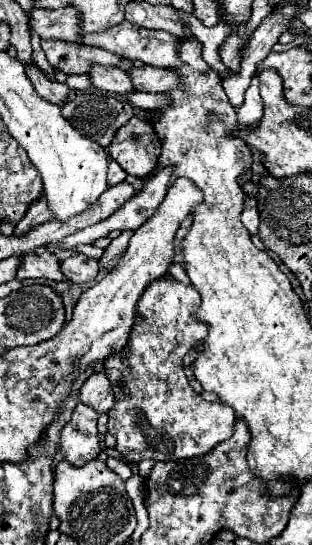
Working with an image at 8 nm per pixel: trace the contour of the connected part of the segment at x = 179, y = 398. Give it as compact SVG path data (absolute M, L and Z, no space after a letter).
M164 275L150 283L142 297L138 299L136 313L140 315L138 323L132 327L132 337L128 343L120 349L108 355L102 361L102 367L106 371L106 377L112 387L120 387L120 399L108 411L108 433L118 439L118 451L138 463L142 459L154 459L154 461L174 461L174 459L188 459L196 455L208 453L212 447L216 447L220 441L228 439L232 435L234 427L234 409L224 403L208 403L198 395L190 385L182 369L184 355L194 349L198 339L208 333L206 323L200 323L192 319L192 311L200 305L200 295L194 291L192 285L184 285L172 275Z

